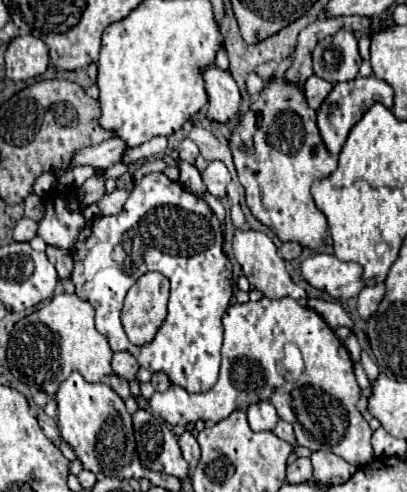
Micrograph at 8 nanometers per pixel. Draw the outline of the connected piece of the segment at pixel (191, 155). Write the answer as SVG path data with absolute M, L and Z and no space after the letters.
M187 137L177 145L177 151L179 151L179 159L187 163L195 163L195 159L199 157L199 147Z

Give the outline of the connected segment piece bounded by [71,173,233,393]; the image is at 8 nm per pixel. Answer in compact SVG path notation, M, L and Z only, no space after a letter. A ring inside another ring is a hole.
M149 173L133 189L123 211L109 217L97 217L93 223L81 229L81 235L75 247L71 249L71 255L75 261L71 281L77 287L77 297L91 303L91 307L95 309L97 331L107 337L113 353L129 351L139 361L141 367L149 369L151 373L163 371L173 385L179 385L189 393L205 393L217 383L219 365L221 365L221 345L223 345L221 317L227 311L229 301L233 297L233 273L231 273L231 261L223 253L221 223L207 203L203 205L203 201L195 193L187 191L177 181L167 179L163 173ZM111 221L117 221L115 233L111 229L113 227ZM123 237L133 237L133 251L129 249L131 243L123 243ZM151 271L163 273L170 281L168 314L151 345L137 347L125 335L125 329L121 323L121 309L123 309L127 291L139 281L141 275Z

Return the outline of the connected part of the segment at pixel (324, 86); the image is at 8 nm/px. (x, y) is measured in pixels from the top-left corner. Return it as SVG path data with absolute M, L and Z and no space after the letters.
M311 75L307 81L305 81L305 95L307 95L307 103L313 107L313 109L319 109L321 103L327 99L327 95L331 93L333 85L323 81L321 77L317 75Z

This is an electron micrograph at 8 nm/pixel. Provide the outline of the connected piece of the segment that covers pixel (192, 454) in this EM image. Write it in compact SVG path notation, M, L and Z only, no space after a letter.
M185 431L179 437L179 447L181 447L181 453L183 453L185 461L189 463L191 471L193 471L195 465L197 465L197 461L199 461L199 443L197 443L197 439L189 431Z

